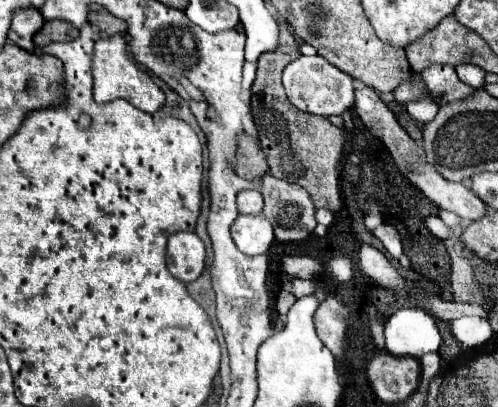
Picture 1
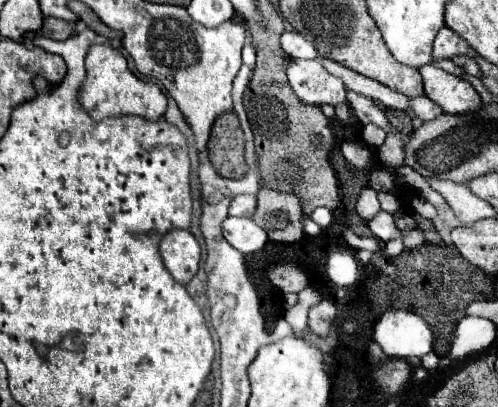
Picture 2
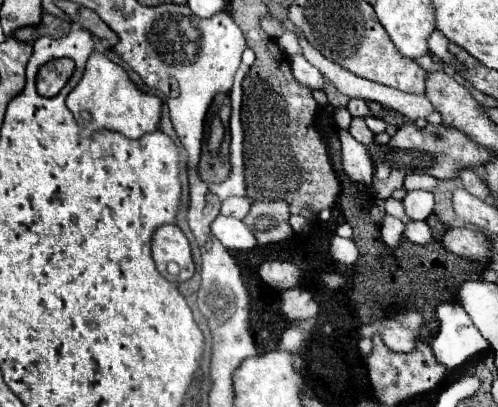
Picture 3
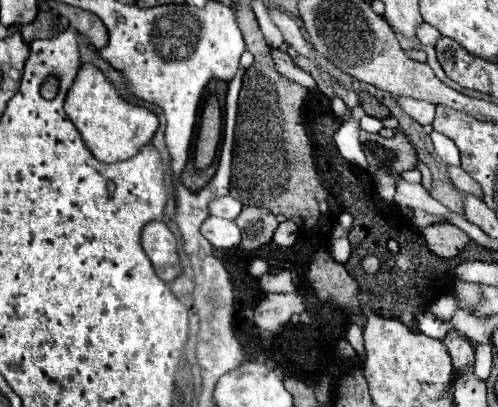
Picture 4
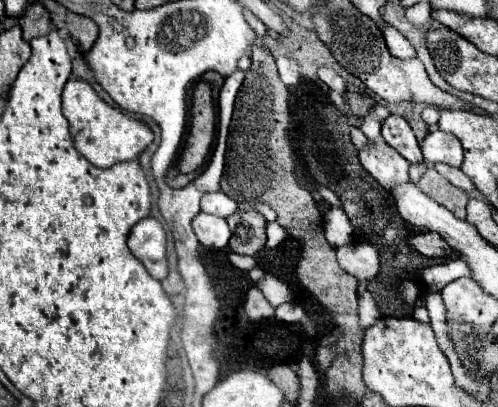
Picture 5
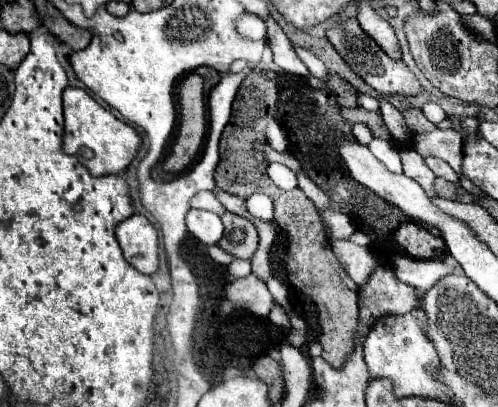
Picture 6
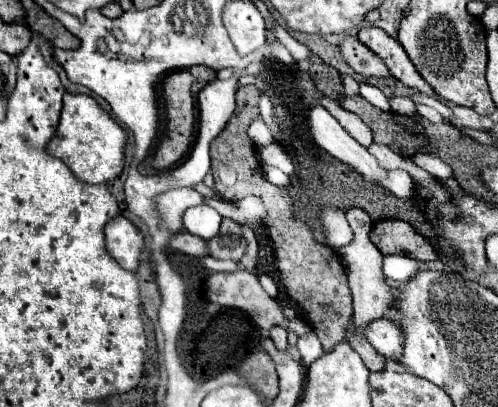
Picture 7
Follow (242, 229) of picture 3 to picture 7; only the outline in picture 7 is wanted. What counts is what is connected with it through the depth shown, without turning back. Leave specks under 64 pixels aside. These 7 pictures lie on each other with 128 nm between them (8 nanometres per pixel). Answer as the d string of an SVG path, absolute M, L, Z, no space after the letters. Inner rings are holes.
M200 204L200 206L192 206L184 212L184 228L194 234L200 236L202 240L210 240L212 236L216 236L216 232L220 230L220 220L222 216L212 210L208 204Z

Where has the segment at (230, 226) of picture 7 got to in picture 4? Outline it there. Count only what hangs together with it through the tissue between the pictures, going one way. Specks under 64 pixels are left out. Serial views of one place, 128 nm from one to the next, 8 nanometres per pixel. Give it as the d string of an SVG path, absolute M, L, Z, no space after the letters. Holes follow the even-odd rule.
M246 206L236 218L238 228L242 230L242 250L256 250L268 244L280 224L278 216L268 212L266 208Z

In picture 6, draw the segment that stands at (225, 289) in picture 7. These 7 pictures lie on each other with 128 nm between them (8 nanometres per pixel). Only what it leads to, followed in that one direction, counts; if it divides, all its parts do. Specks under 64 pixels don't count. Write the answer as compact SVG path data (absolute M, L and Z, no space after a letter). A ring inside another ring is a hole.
M250 274L246 278L238 278L232 284L228 284L226 298L230 302L234 302L238 308L248 310L262 318L268 316L274 306L274 298L270 296L266 284L260 278L256 278L254 274Z

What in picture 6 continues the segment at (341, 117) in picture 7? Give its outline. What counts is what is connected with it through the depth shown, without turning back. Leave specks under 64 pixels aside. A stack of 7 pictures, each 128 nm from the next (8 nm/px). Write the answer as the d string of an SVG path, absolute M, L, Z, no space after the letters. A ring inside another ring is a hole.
M354 124L352 126L352 134L360 144L367 146L374 137L370 129L364 124Z

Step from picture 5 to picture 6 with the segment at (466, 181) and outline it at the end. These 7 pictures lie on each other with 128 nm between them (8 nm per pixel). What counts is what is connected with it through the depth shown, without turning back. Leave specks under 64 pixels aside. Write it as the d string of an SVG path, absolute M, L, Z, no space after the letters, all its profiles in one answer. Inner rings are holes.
M426 158L426 164L428 164L428 168L430 168L436 176L446 178L448 182L458 182L458 180L460 180L460 176L450 168L450 164L446 164L446 162L440 160L440 158Z

